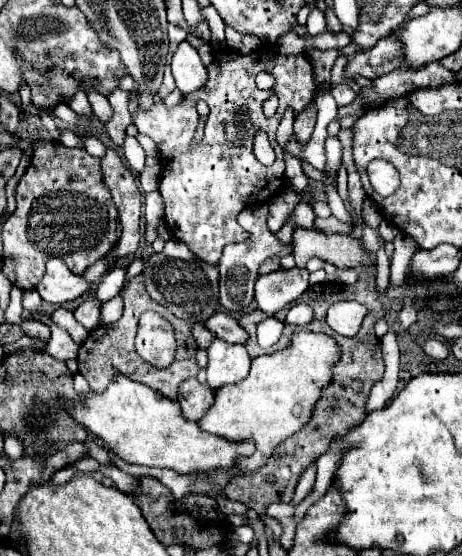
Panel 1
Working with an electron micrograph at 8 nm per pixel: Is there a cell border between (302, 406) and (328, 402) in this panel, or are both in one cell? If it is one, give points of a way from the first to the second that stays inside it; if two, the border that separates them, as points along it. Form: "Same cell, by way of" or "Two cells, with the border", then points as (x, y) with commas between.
Two cells, with the border (283, 441), (293, 436), (300, 428), (306, 425), (317, 399), (321, 395), (321, 391), (330, 383), (331, 367), (332, 364), (335, 364)

